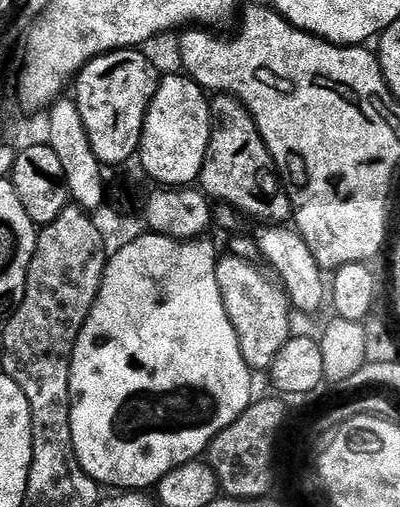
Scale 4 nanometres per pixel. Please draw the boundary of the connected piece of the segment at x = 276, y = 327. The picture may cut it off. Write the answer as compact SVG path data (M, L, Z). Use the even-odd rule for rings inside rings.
M232 253L218 258L217 280L219 293L223 297L223 305L227 309L227 317L239 337L239 349L243 353L243 361L254 372L268 372L272 368L279 349L291 337L289 331L289 311L291 304L284 286L272 283L259 268L248 259L240 259Z

